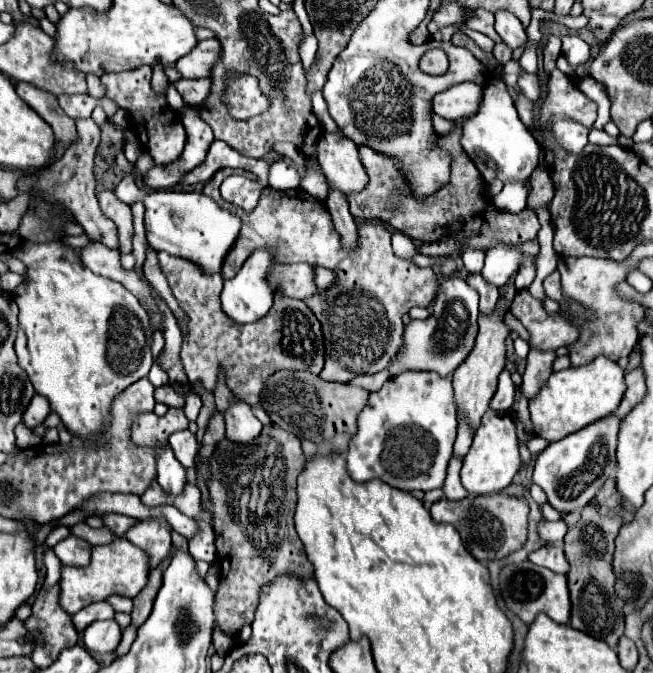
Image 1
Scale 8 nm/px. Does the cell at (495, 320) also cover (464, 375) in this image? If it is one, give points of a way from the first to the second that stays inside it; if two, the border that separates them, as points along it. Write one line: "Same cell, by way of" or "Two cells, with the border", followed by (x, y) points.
Same cell, by way of (489, 363)

